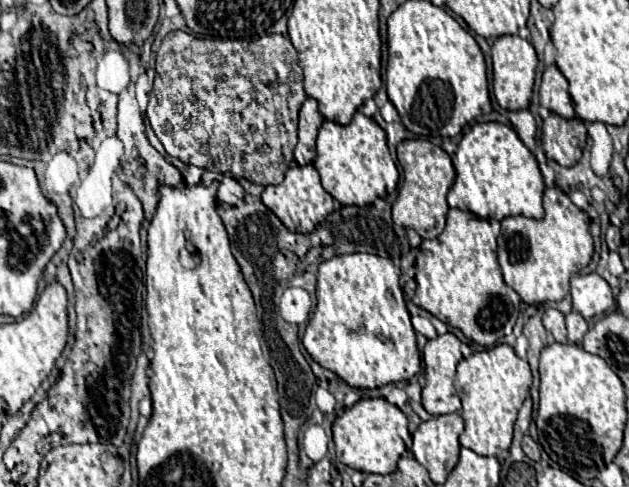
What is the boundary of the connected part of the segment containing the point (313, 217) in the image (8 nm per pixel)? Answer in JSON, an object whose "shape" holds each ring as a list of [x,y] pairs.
{"shape":[[[314,164],[294,166],[286,172],[284,180],[276,186],[266,186],[262,192],[262,202],[288,226],[292,232],[310,232],[318,222],[322,222],[334,210],[334,198],[322,188],[320,176]]]}

